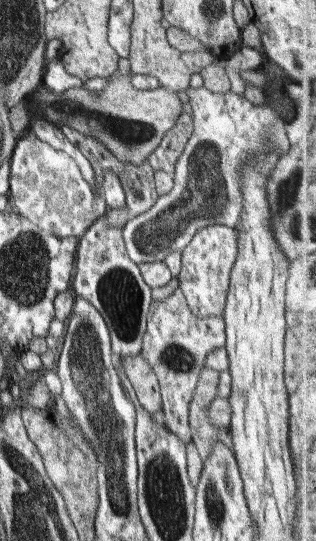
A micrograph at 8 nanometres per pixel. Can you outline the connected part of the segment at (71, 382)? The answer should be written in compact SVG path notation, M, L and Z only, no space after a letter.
M78 295L66 320L58 359L62 398L96 456L137 456L135 404L122 386L111 359L111 336L104 317Z

